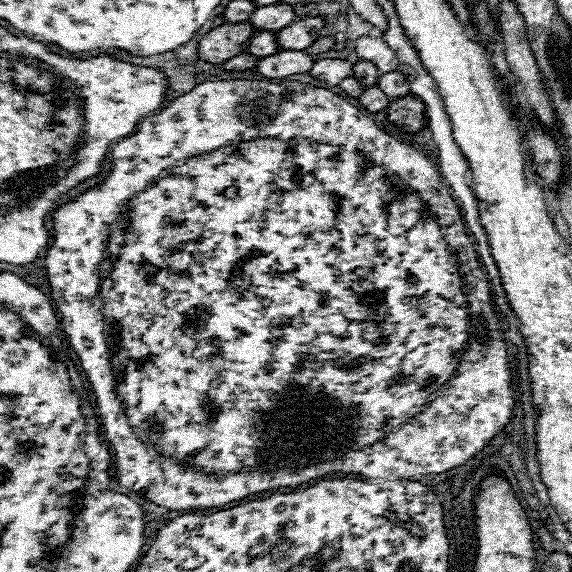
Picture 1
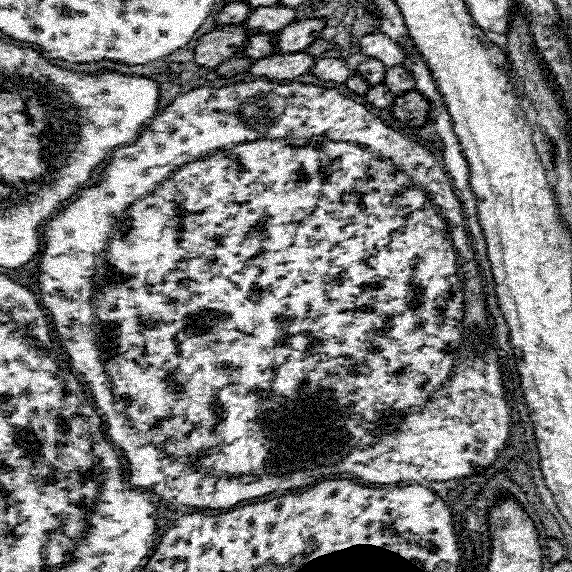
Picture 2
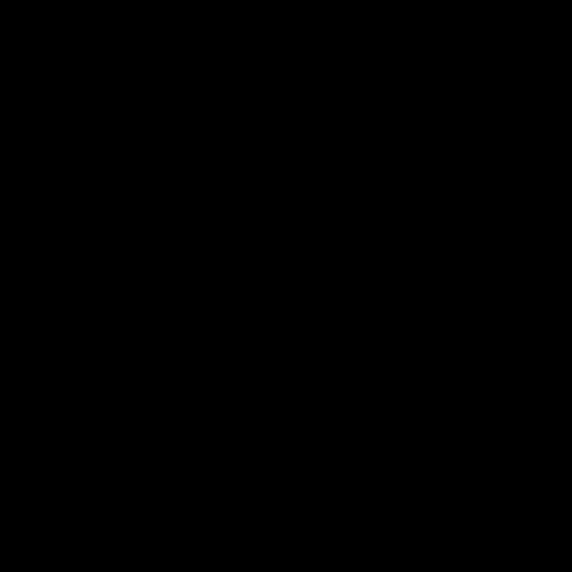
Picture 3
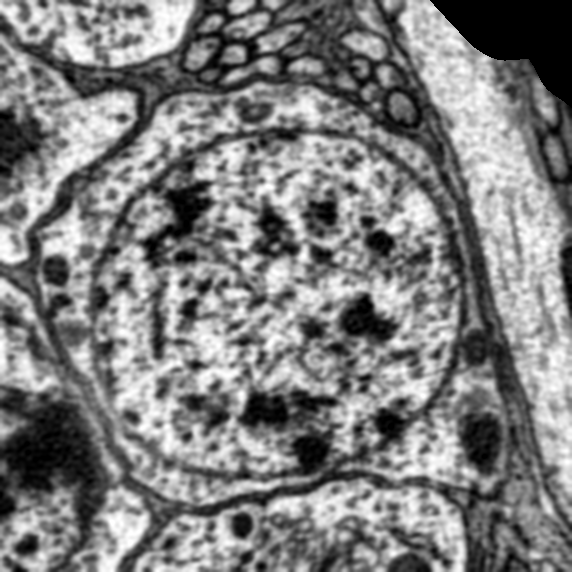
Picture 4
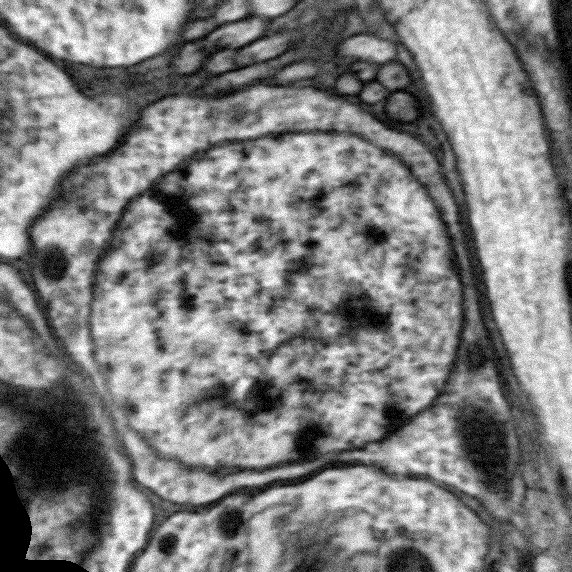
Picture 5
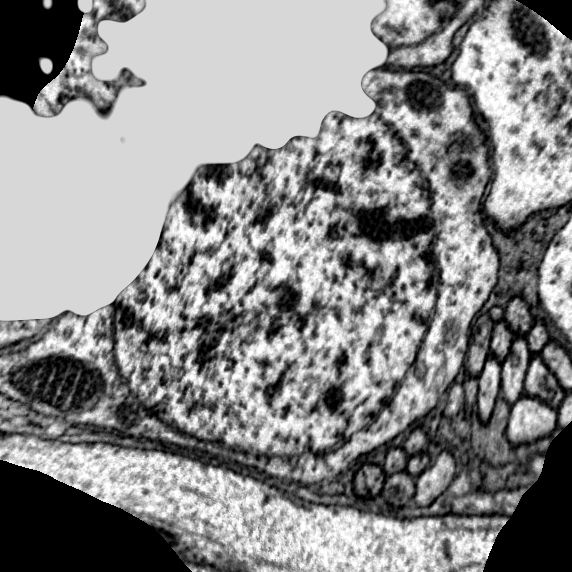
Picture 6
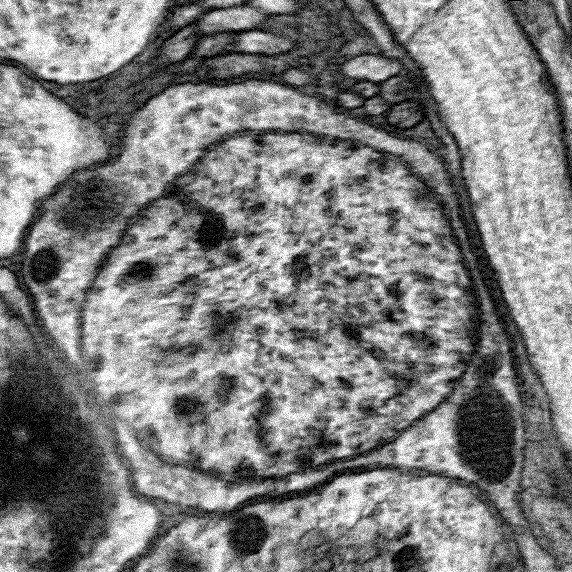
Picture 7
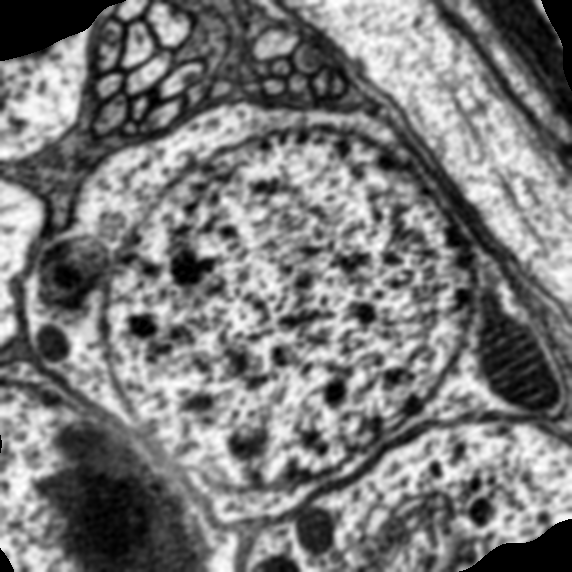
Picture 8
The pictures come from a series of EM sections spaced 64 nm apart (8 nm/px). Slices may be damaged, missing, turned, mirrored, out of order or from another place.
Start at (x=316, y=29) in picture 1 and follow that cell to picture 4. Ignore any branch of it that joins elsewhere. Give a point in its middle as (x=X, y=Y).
(x=282, y=36)

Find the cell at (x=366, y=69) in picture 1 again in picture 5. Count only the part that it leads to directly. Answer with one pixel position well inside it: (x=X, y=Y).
(x=367, y=72)

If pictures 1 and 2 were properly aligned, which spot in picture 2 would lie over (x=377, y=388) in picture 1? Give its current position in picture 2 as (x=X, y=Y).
(x=375, y=380)

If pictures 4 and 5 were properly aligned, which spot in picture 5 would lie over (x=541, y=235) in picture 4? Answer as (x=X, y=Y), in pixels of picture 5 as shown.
(x=544, y=247)

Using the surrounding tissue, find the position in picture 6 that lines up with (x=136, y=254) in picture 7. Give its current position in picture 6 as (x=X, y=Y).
(x=389, y=163)

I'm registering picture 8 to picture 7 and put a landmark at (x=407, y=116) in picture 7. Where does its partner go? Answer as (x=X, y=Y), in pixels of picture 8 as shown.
(x=333, y=83)

